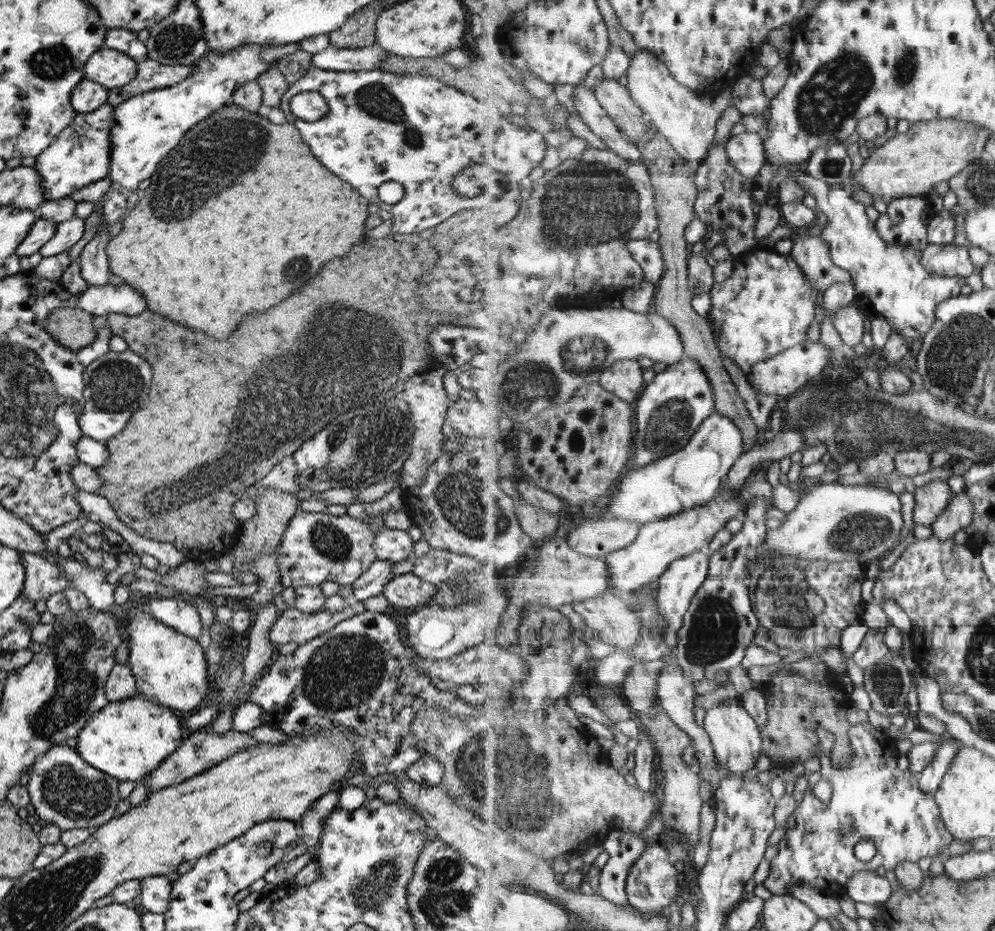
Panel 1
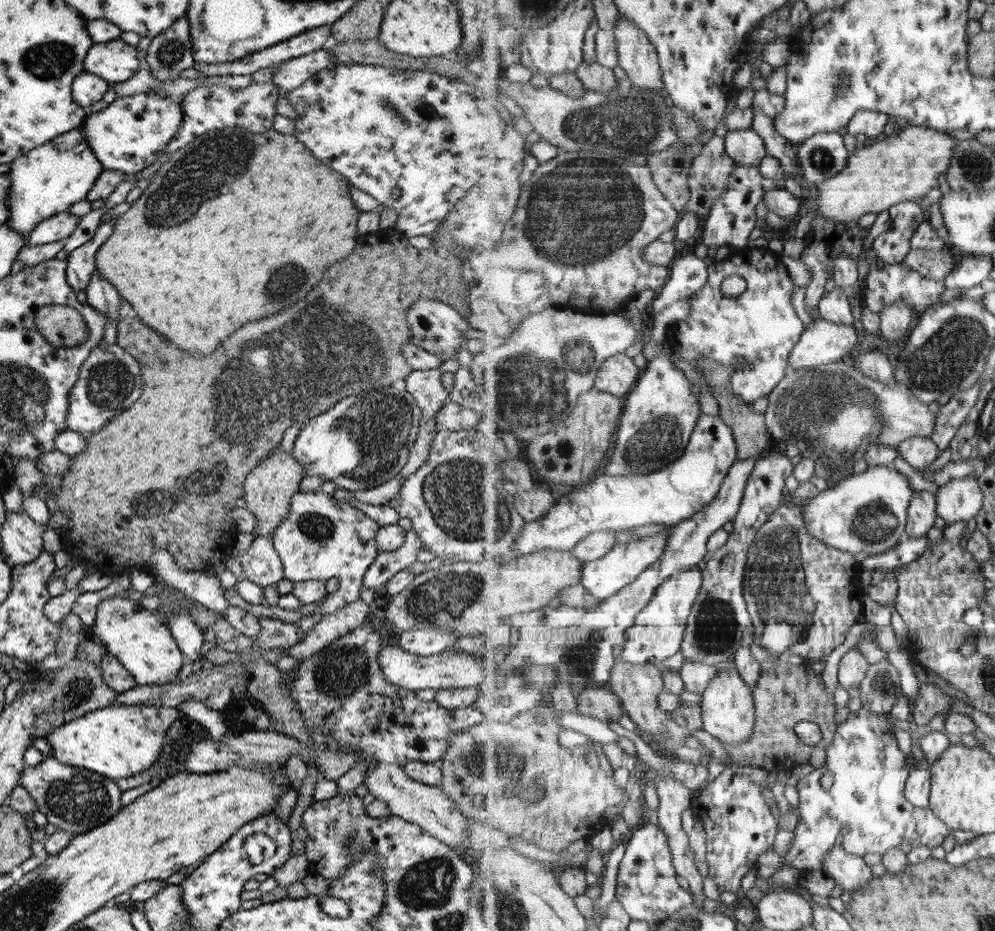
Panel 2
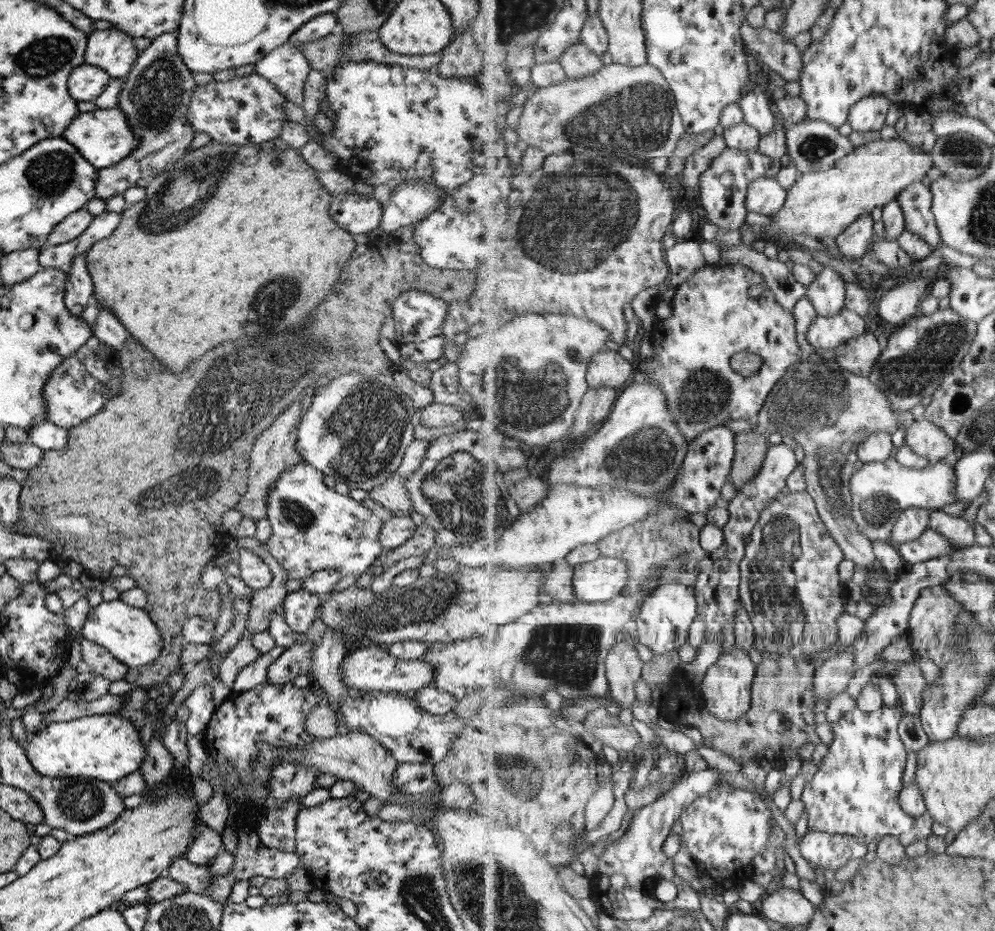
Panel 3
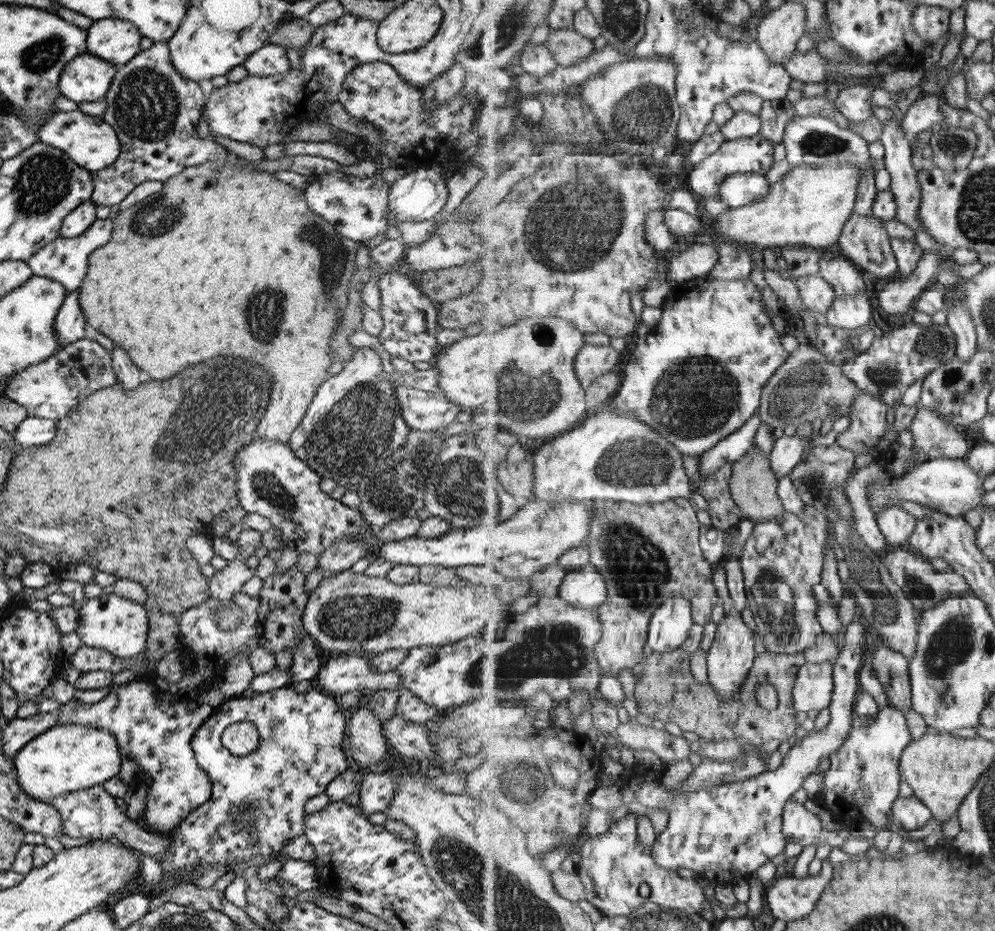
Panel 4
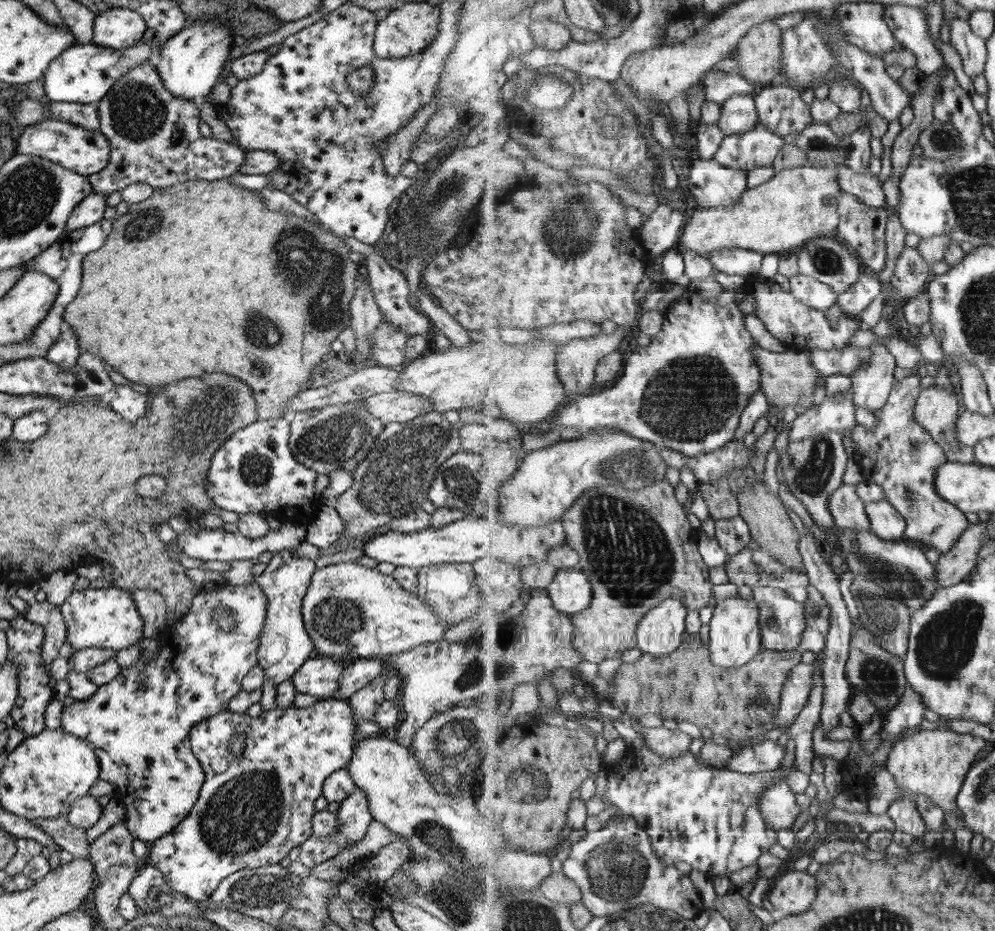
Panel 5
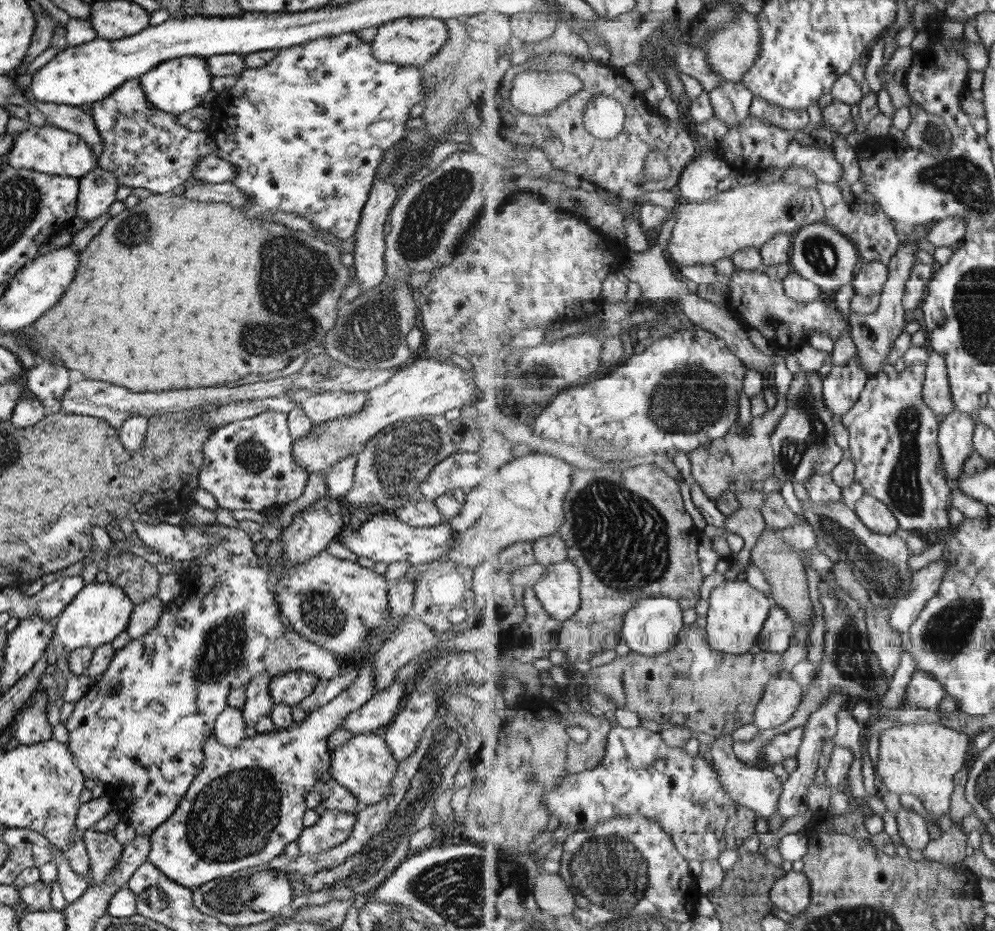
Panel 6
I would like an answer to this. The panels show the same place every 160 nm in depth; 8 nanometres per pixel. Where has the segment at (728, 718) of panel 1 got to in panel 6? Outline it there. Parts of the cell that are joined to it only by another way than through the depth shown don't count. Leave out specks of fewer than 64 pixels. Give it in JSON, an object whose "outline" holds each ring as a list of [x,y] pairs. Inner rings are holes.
{"outline":[[[725,580],[709,593],[709,612],[703,624],[709,638],[709,646],[734,655],[748,653],[760,640],[760,632],[768,620],[773,600],[765,592],[753,588],[747,580]]]}

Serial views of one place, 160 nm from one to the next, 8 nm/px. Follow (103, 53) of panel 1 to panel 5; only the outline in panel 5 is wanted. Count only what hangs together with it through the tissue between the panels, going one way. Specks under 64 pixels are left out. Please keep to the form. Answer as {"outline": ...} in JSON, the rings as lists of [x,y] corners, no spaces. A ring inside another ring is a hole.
{"outline":[[[109,8],[94,16],[90,42],[103,48],[123,50],[137,44],[146,26],[129,8]]]}

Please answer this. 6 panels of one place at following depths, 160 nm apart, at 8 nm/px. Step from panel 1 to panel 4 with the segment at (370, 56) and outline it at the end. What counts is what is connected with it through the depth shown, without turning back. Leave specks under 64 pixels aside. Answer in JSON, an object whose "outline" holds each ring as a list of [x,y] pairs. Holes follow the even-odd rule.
{"outline":[[[272,41],[263,48],[257,48],[241,65],[249,75],[260,77],[286,73],[291,68],[285,48]]]}

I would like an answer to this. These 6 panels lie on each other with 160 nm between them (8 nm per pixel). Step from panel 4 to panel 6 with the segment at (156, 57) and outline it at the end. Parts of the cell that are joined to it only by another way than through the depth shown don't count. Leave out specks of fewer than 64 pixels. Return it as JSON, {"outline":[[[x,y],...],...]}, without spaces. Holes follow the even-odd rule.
{"outline":[[[138,78],[123,82],[105,98],[90,103],[89,108],[95,129],[103,141],[103,152],[97,158],[97,167],[112,172],[118,186],[144,188],[152,193],[169,193],[172,188],[192,177],[192,168],[199,159],[215,154],[214,140],[207,131],[190,132],[185,126],[177,125],[178,115],[159,111],[150,102],[146,102]]]}

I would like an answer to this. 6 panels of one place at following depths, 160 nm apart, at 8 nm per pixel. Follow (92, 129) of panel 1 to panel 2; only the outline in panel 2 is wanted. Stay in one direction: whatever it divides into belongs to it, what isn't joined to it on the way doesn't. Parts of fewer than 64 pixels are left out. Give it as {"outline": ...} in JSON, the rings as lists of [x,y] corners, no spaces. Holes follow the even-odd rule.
{"outline":[[[83,122],[79,127],[49,139],[9,163],[6,172],[10,180],[6,224],[20,236],[26,238],[44,218],[66,212],[72,204],[85,199],[97,175],[104,169],[86,145],[82,131]]]}

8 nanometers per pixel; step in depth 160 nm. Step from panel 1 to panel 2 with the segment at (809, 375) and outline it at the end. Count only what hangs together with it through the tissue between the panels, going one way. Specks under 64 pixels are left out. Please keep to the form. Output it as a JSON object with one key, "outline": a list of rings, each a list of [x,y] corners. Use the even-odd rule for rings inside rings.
{"outline":[[[827,319],[814,320],[793,349],[789,370],[812,369],[821,364],[831,364],[843,356],[851,356],[857,340],[859,334],[853,325]]]}

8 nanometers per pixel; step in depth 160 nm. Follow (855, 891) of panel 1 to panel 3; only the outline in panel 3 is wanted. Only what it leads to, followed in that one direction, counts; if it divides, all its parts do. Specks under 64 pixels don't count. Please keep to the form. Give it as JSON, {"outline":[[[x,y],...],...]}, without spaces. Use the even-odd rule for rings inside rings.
{"outline":[[[807,830],[799,846],[806,860],[825,869],[843,868],[849,860],[863,858],[867,854],[867,843],[853,835],[839,833]]]}

